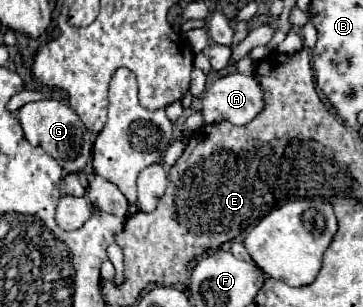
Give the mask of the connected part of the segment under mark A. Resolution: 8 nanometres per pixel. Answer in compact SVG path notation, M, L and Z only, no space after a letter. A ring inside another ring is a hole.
M230 73L216 79L202 97L202 117L206 125L228 121L232 125L248 125L264 109L264 91L254 75Z

